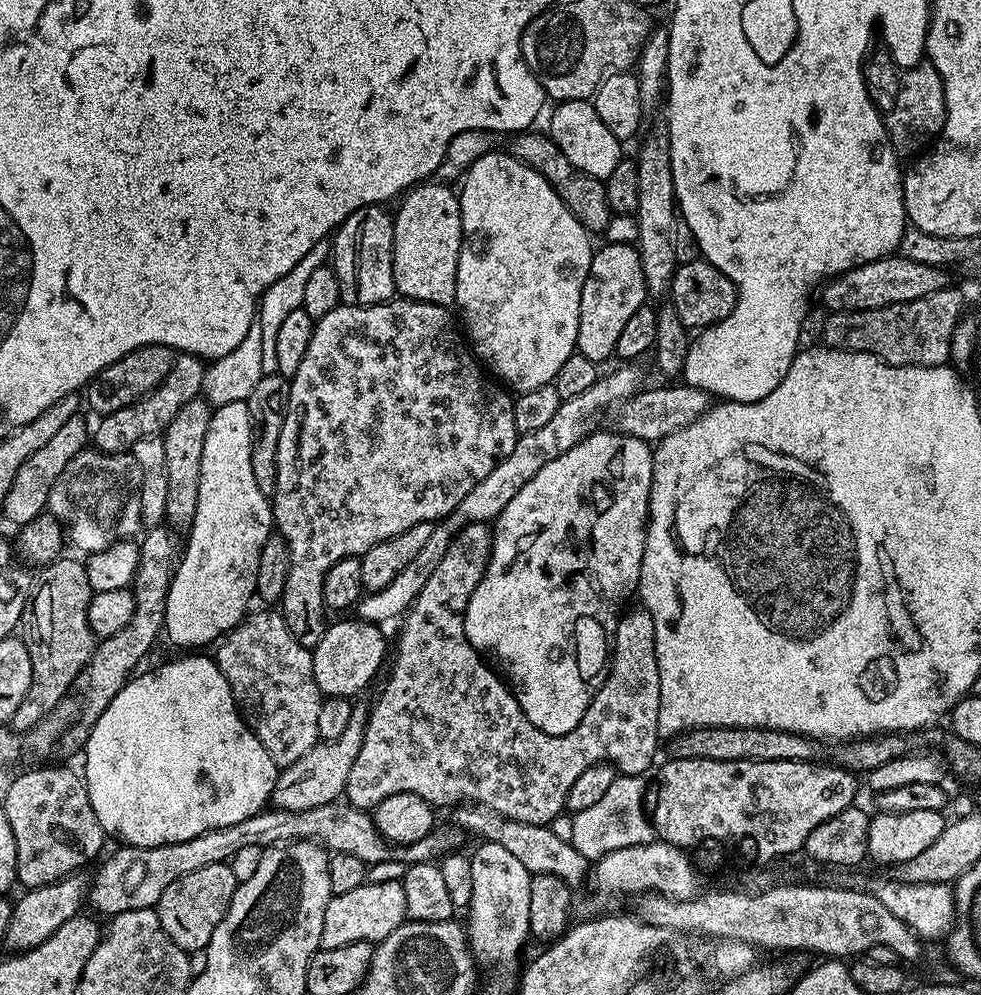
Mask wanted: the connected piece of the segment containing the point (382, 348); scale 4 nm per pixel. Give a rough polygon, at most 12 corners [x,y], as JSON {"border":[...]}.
{"border":[[445,305],[316,321],[278,438],[278,608],[514,450]]}

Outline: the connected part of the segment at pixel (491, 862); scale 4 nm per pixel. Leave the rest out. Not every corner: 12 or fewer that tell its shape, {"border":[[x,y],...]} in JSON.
{"border":[[510,850],[471,853],[477,965],[517,971],[533,875]]}

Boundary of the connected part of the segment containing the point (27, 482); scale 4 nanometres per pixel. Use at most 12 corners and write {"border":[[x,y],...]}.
{"border":[[77,414],[34,450],[2,502],[15,526],[45,515],[54,482],[89,447]]}

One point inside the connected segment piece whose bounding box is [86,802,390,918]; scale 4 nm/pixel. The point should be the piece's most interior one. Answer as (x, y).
(133, 878)

